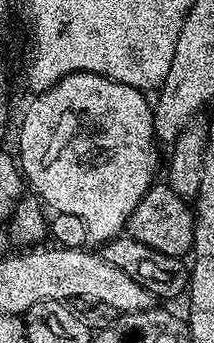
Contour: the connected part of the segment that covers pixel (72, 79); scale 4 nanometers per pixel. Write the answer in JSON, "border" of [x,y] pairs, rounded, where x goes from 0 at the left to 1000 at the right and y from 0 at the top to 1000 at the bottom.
{"border":[[[407,207],[336,210],[304,219],[294,230],[266,242],[234,248],[224,257],[187,265],[182,277],[126,315],[107,350],[98,356],[98,379],[89,385],[89,487],[121,534],[164,554],[168,566],[257,615],[262,621],[341,624],[350,636],[374,636],[407,662],[421,697],[458,711],[486,711],[505,700],[523,700],[561,685],[579,665],[598,656],[603,630],[621,618],[645,589],[664,583],[682,554],[706,548],[724,516],[720,496],[734,484],[734,449],[715,426],[734,420],[720,391],[720,344],[701,294],[687,297],[682,280],[654,259],[593,251],[584,242],[537,239],[528,230],[500,227],[491,219],[425,216]]]}

